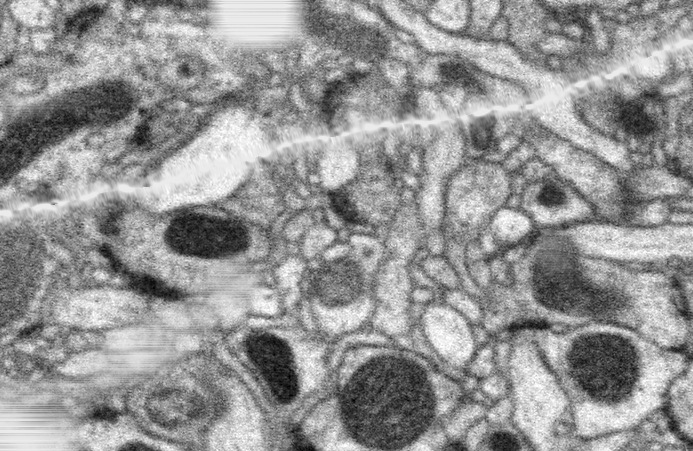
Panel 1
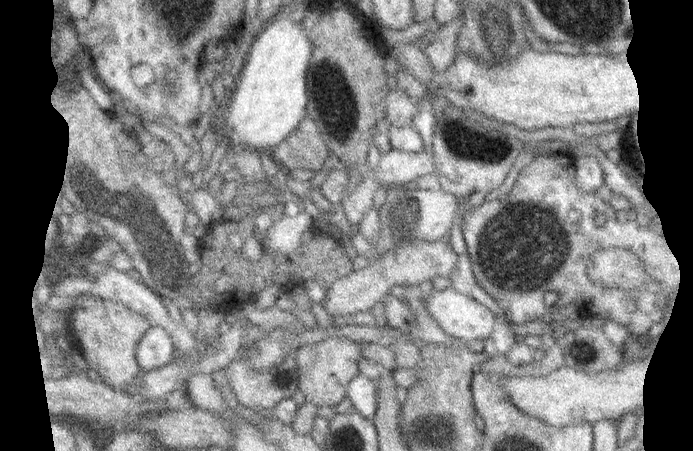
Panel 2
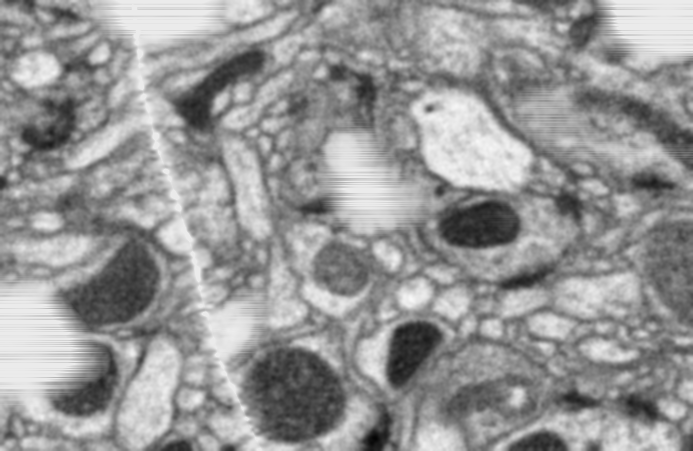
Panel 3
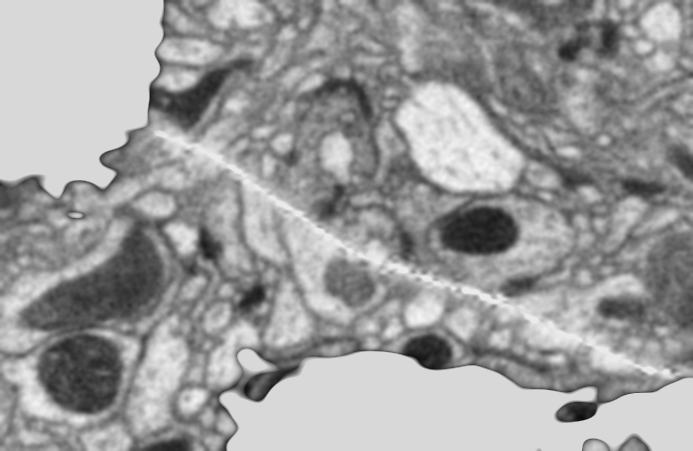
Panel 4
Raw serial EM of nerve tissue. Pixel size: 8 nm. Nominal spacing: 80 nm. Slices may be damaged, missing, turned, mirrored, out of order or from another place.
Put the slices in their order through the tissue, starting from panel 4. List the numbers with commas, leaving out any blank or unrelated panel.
4, 3, 1, 2

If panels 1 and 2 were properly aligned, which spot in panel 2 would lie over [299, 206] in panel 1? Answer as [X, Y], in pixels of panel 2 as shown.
[318, 191]

